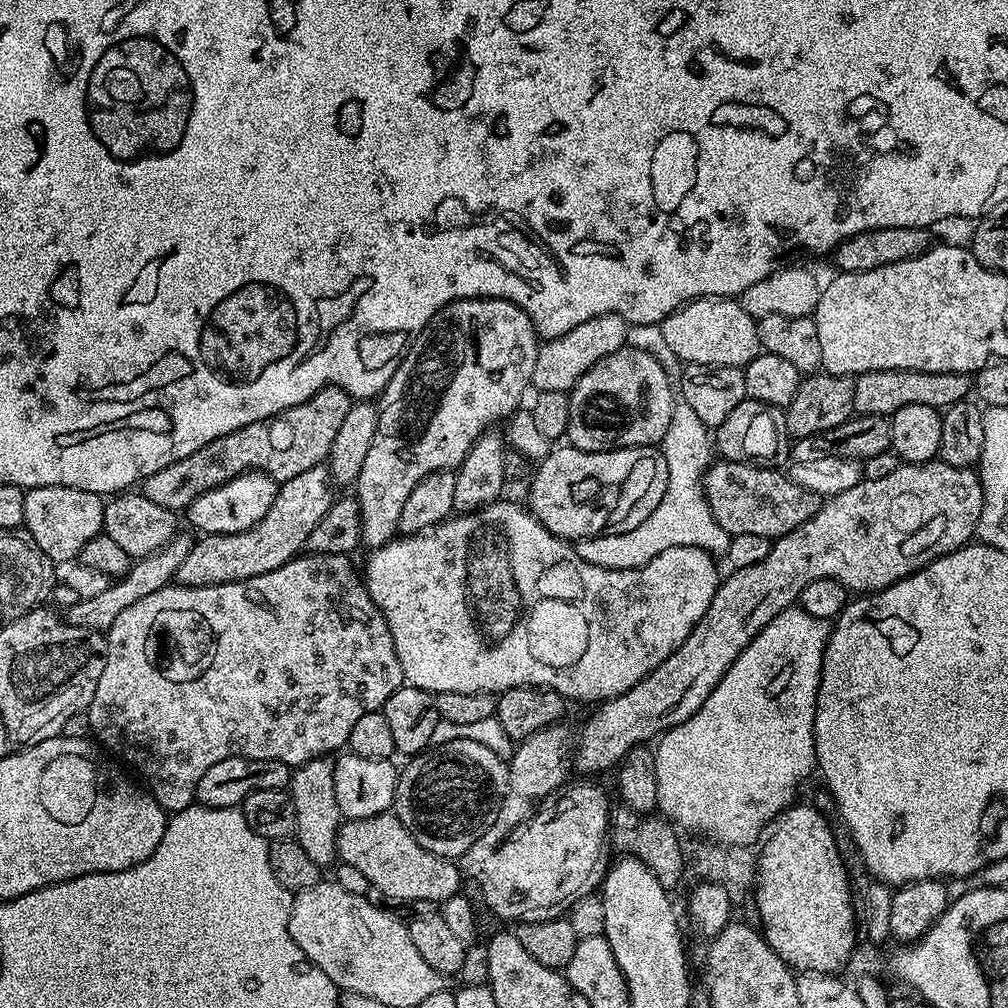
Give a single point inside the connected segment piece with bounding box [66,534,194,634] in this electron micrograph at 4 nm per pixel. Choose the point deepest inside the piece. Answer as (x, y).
(157, 571)

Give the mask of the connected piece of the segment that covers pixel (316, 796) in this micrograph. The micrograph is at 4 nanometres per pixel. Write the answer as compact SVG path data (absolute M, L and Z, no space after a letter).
M319 756L310 762L299 765L292 773L290 795L296 815L296 835L294 839L306 850L307 856L321 870L337 863L336 835L340 833L342 817L338 810L338 798L334 798L335 759Z

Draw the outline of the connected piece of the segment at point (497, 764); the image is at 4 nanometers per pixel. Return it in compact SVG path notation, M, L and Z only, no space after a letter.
M452 740L441 748L435 748L427 754L411 757L405 763L408 765L399 769L394 815L426 850L439 856L459 858L466 850L470 850L470 846L474 846L474 842L478 842L478 838L482 838L482 834L486 834L490 822L498 818L502 798L508 789L508 760L480 740Z

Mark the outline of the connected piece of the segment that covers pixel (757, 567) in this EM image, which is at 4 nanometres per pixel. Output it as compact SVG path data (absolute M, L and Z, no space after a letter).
M939 458L927 460L925 464L902 462L898 470L882 478L861 478L854 486L850 486L850 490L842 490L842 494L827 497L821 503L818 514L810 518L810 522L802 522L798 530L790 530L790 534L773 539L770 554L766 554L762 562L729 571L729 576L725 575L721 579L706 614L702 614L686 642L682 642L682 646L678 646L678 650L674 650L666 662L662 662L624 695L605 700L597 707L600 709L585 722L584 729L578 732L574 744L575 767L577 764L584 772L615 769L631 748L655 741L669 728L698 714L702 702L710 698L714 686L718 686L722 674L734 666L738 654L742 654L742 650L746 650L746 646L750 646L756 635L767 624L774 622L782 610L793 607L799 601L802 590L810 586L810 582L818 582L818 578L834 578L853 593L871 594L889 588L894 582L913 576L930 562L963 548L976 535L983 501L984 484L972 468L955 468Z

